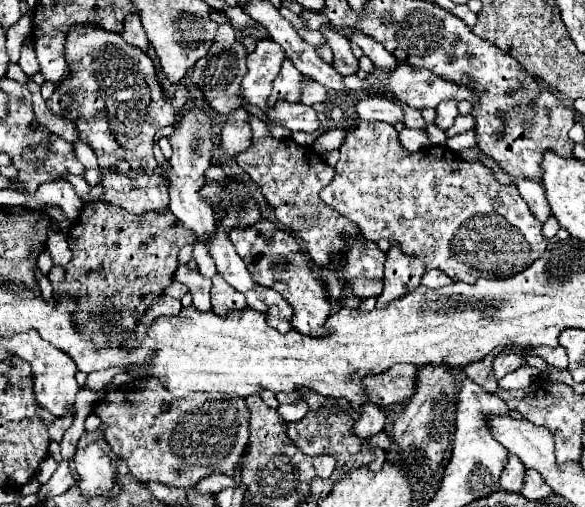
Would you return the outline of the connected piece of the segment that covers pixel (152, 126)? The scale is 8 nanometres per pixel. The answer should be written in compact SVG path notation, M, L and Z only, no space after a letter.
M77 26L65 42L65 56L67 64L71 68L69 76L63 80L63 84L55 90L55 94L47 100L47 106L53 114L65 116L65 108L61 106L61 98L69 92L73 92L73 116L67 116L71 122L75 122L79 130L79 138L91 146L99 158L99 166L103 170L113 170L119 160L127 160L133 170L141 170L145 174L153 174L157 168L155 156L153 156L153 136L163 126L173 126L177 122L177 116L181 114L181 100L175 96L173 100L167 100L163 94L163 88L159 86L155 64L153 60L139 48L129 46L119 34L105 32L101 28L93 26Z

